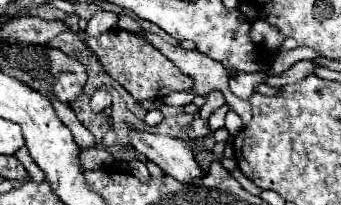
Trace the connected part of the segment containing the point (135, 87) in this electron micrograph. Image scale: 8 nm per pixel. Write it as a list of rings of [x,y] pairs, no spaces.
[[[112,29],[102,33],[100,37],[86,37],[86,45],[94,55],[100,55],[104,71],[114,77],[136,101],[162,99],[172,91],[190,91],[194,87],[192,77],[184,75],[170,59],[166,59],[140,35],[122,29]]]

